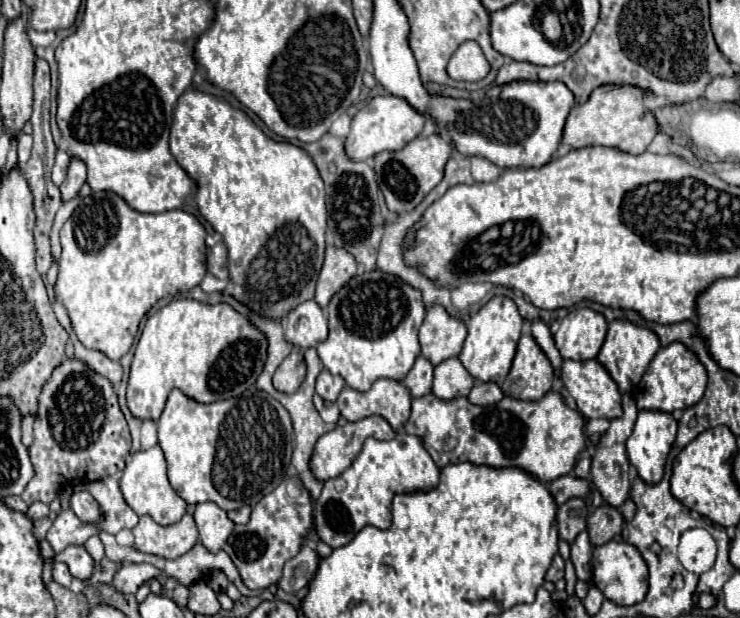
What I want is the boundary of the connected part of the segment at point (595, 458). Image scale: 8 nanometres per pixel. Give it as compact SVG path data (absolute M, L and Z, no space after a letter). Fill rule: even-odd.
M625 394L623 396L623 416L617 420L611 420L609 430L601 434L595 454L591 456L591 482L601 492L603 500L615 508L619 508L629 496L629 460L625 454L625 443L629 434L632 433L637 416L638 409L633 396Z

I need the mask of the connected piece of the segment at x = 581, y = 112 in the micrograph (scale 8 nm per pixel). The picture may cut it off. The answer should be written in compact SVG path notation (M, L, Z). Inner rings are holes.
M601 86L597 88L585 104L577 104L565 122L561 144L571 148L587 148L587 146L605 146L617 148L621 152L643 154L657 132L657 122L653 114L641 104L645 92L633 86Z

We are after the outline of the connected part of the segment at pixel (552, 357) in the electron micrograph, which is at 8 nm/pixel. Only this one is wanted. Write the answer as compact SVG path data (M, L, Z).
M535 320L531 328L533 328L533 338L535 338L535 342L537 342L539 348L545 352L545 356L549 358L549 362L551 362L551 366L553 366L553 370L555 370L555 376L559 378L559 376L561 376L563 358L559 356L559 352L557 352L557 348L555 348L555 342L553 342L553 336L551 336L549 328L547 328L541 320Z

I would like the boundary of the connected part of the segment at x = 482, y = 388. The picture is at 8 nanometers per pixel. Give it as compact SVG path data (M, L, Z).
M485 382L485 384L473 386L467 398L469 398L471 404L477 404L477 406L491 406L491 404L497 404L497 402L503 398L503 392L501 392L501 388L499 388L497 384Z

